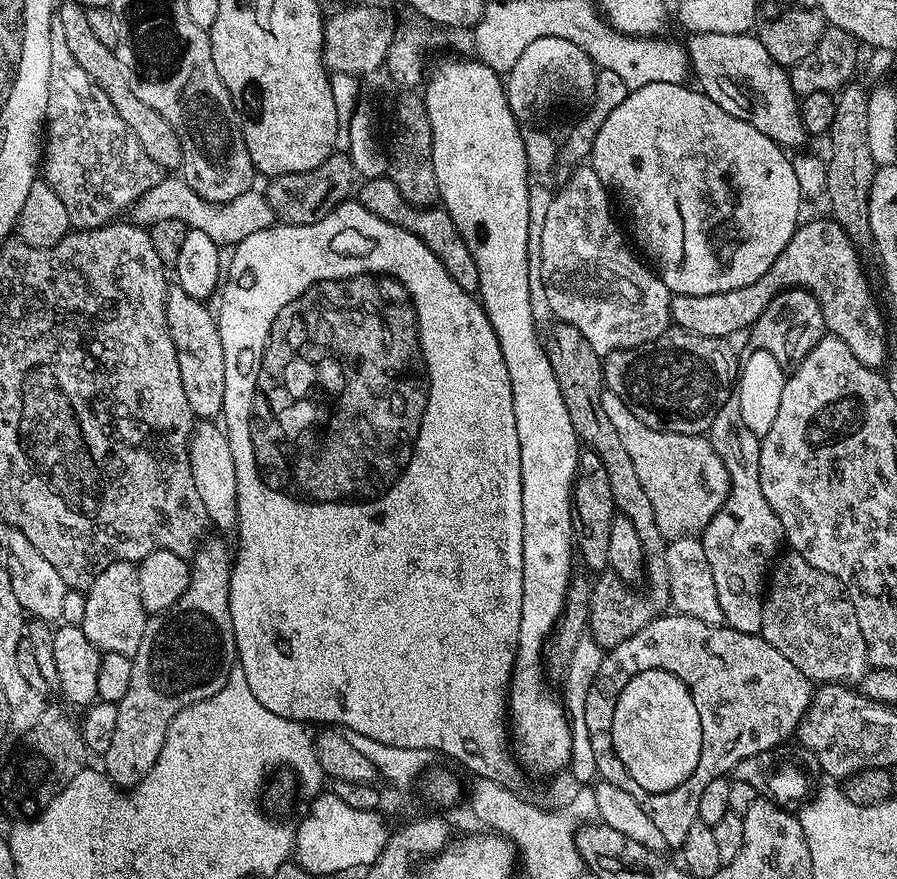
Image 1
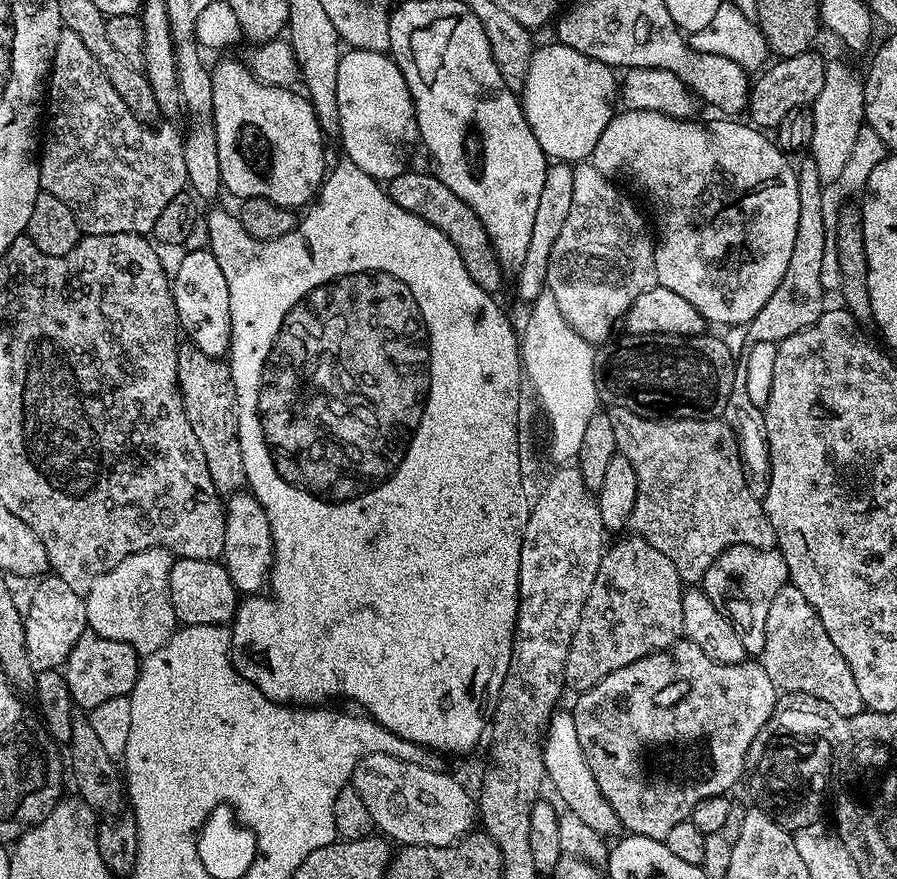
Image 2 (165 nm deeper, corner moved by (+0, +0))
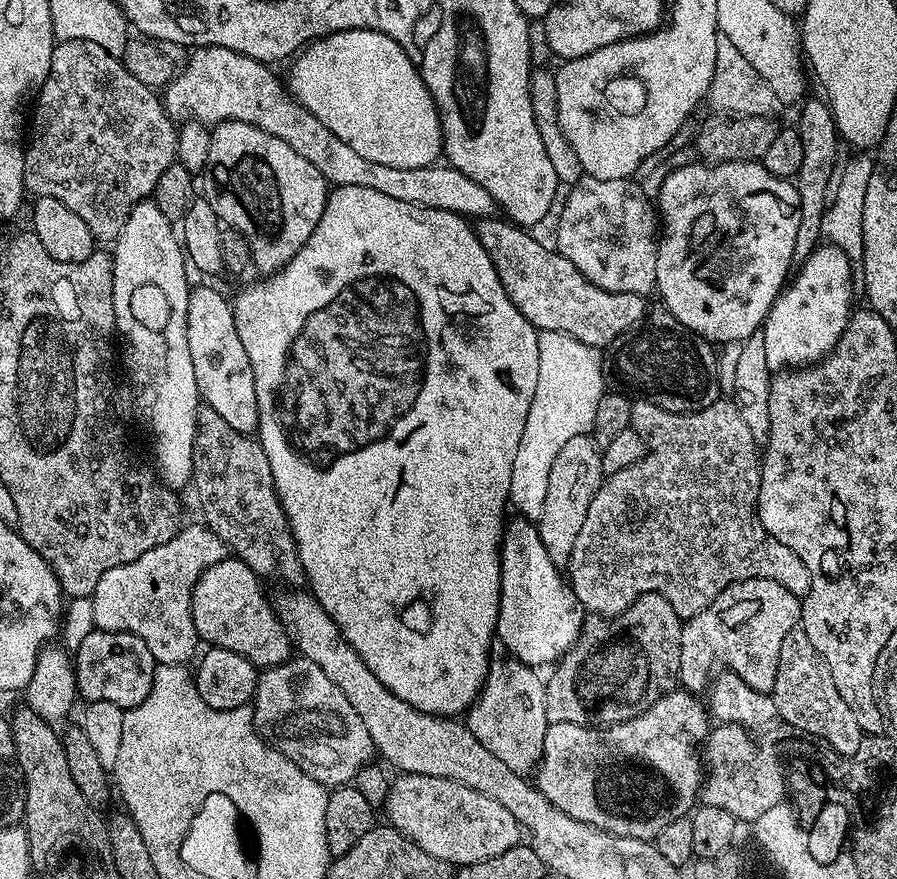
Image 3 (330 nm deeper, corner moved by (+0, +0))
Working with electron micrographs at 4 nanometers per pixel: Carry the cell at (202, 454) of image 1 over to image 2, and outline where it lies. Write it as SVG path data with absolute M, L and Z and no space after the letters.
M241 490L229 495L226 500L226 542L222 563L230 574L230 582L234 582L237 593L256 594L260 587L269 583L272 575L272 562L276 555L274 542L270 534L270 522L266 522L266 510L258 502L258 498Z

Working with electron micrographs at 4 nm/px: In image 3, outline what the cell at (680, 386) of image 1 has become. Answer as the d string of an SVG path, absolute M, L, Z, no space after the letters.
M666 310L649 311L645 319L635 328L623 332L614 342L610 342L604 357L604 374L609 381L617 380L621 389L635 394L637 397L662 406L662 410L671 412L697 412L721 399L720 379L718 378L718 352L709 341L691 332L678 318L674 318Z

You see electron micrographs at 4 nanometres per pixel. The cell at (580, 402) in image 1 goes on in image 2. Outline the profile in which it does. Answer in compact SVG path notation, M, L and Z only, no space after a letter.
M635 534L629 537L629 540L620 540L605 551L598 566L598 578L594 578L594 586L590 586L590 598L586 598L586 606L582 606L582 618L574 630L564 671L564 683L571 691L573 688L573 693L590 690L602 682L602 678L614 674L614 670L622 670L652 652L662 652L684 636L682 598L685 589L674 562L670 562L662 550L654 550L654 546L642 537Z

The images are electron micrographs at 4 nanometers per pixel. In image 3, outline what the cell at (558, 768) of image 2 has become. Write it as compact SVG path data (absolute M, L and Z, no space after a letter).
M504 658L504 661L493 659L489 663L487 678L484 679L480 693L464 718L470 732L490 754L509 766L510 770L523 776L531 775L539 765L544 749L545 732L550 723L545 710L545 681L538 675L540 674L537 669L515 658Z

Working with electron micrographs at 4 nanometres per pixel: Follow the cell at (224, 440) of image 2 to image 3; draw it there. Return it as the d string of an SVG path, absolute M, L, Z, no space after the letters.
M207 406L201 407L196 415L191 483L196 484L196 500L204 515L203 523L222 538L225 549L235 559L246 562L246 566L261 578L277 576L284 583L281 585L305 583L296 539L276 493L266 450L262 450L259 439L234 430L234 426L218 418L215 410Z

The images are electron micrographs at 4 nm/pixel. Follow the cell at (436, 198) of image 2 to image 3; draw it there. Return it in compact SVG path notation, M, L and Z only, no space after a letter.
M507 218L496 219L475 221L476 241L482 242L482 250L494 262L492 271L498 274L500 290L533 329L570 334L570 338L578 338L586 346L604 350L614 338L645 319L645 297L641 293L607 292L594 286L558 250L548 252L547 246L539 244L531 231Z

